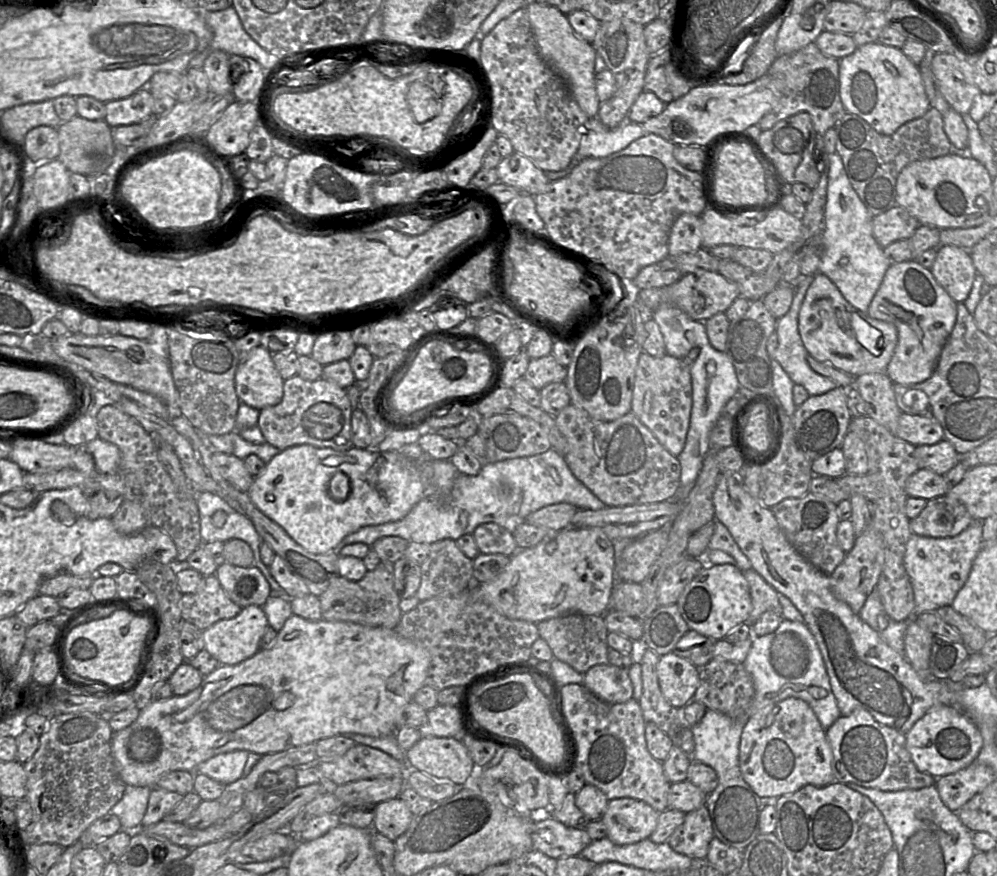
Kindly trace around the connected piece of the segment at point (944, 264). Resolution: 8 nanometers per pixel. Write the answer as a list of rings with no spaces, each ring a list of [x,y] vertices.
[[[940,245],[930,270],[954,301],[965,301],[976,276],[969,250],[954,245]]]

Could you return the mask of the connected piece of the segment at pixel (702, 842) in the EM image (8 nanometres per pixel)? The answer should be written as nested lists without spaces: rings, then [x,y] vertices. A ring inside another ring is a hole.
[[[706,805],[686,813],[684,822],[669,837],[672,849],[691,859],[705,860],[709,844],[714,838],[713,827]]]

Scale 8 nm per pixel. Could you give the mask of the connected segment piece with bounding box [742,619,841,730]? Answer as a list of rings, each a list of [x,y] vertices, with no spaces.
[[[783,619],[772,633],[753,636],[751,648],[742,664],[752,676],[755,686],[755,697],[747,716],[790,697],[807,702],[825,730],[841,716],[822,654],[805,623]]]

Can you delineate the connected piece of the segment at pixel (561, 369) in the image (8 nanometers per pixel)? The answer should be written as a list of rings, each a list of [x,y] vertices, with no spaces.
[[[552,354],[530,359],[524,378],[537,390],[550,383],[565,382],[568,367],[560,365]]]

